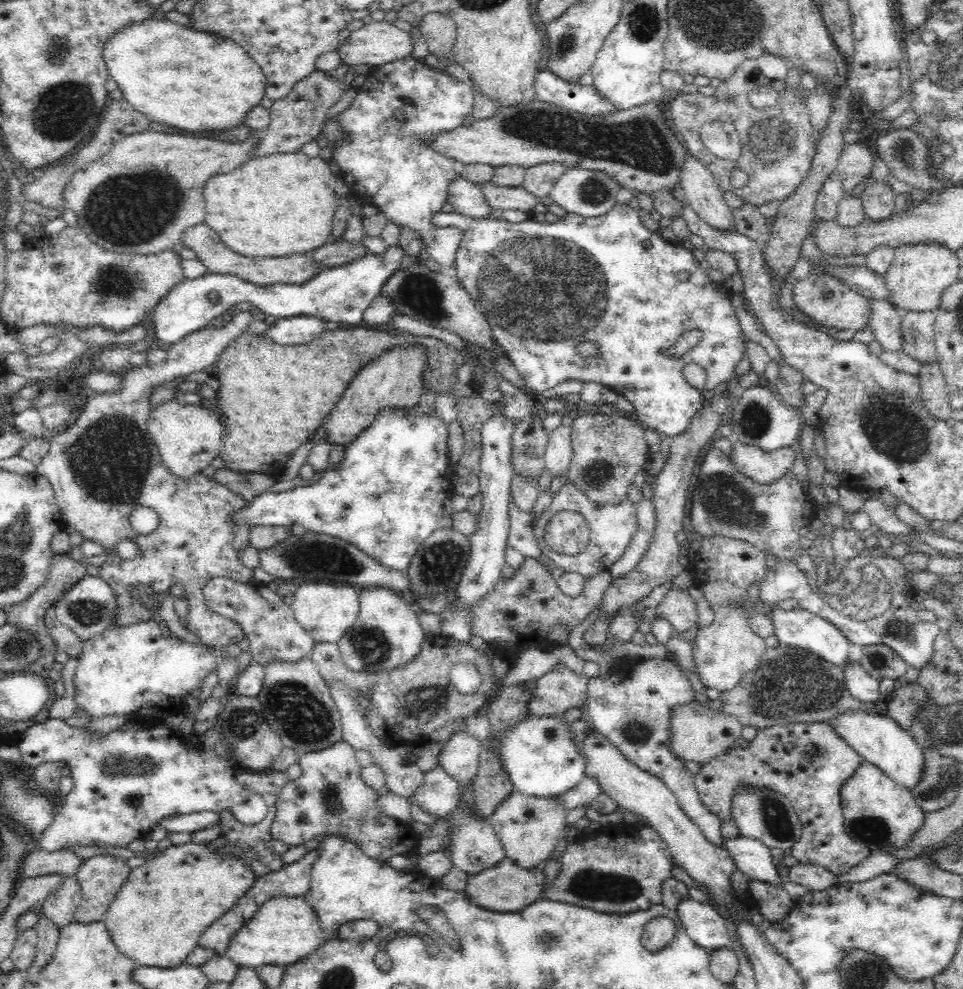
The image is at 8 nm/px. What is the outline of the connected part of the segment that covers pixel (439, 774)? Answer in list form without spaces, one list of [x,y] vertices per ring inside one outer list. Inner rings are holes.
[[[438,765],[423,773],[423,783],[406,799],[434,817],[446,818],[458,804],[460,794],[462,785]]]

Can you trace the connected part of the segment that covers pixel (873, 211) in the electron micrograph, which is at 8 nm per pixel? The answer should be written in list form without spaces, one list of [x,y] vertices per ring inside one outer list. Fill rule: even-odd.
[[[874,180],[861,193],[862,204],[866,217],[874,220],[885,220],[889,218],[896,208],[896,196],[888,182]]]

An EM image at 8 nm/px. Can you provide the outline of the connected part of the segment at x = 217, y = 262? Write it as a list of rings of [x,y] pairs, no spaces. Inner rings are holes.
[[[205,223],[192,226],[190,229],[184,231],[181,243],[185,249],[195,252],[196,258],[206,266],[208,273],[228,273],[258,286],[270,286],[270,284],[280,282],[284,284],[302,284],[302,282],[306,282],[306,280],[310,280],[312,276],[315,276],[322,268],[326,268],[310,259],[306,254],[291,254],[278,257],[254,257],[238,254],[222,243],[218,233],[211,230]]]

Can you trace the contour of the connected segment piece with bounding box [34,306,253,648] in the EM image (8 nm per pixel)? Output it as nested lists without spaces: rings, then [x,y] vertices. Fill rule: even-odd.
[[[248,306],[238,307],[231,311],[230,315],[229,321],[218,320],[213,324],[198,328],[167,347],[168,356],[164,362],[154,364],[154,366],[141,365],[124,369],[120,373],[123,375],[123,383],[119,393],[89,392],[88,401],[84,404],[82,412],[76,413],[70,426],[62,429],[60,434],[56,434],[49,440],[49,451],[37,464],[34,473],[46,477],[52,485],[67,531],[80,532],[85,539],[92,538],[105,548],[106,561],[101,566],[99,578],[110,586],[115,597],[118,613],[116,613],[117,618],[113,621],[115,623],[113,627],[132,626],[138,622],[151,620],[150,611],[129,594],[131,587],[148,585],[154,589],[154,593],[162,595],[175,582],[180,582],[184,585],[190,605],[186,616],[188,631],[199,636],[204,645],[217,648],[239,643],[245,635],[243,629],[234,620],[212,611],[212,607],[206,604],[202,588],[208,580],[220,576],[242,583],[251,583],[253,570],[244,566],[238,559],[238,552],[244,546],[248,546],[250,525],[240,525],[228,519],[232,510],[244,508],[246,501],[240,495],[232,493],[228,487],[220,484],[216,479],[209,479],[201,472],[189,479],[175,477],[168,472],[166,465],[162,465],[160,461],[158,447],[152,435],[147,431],[147,422],[151,413],[148,402],[150,402],[150,395],[154,392],[154,388],[166,380],[172,380],[175,376],[192,374],[214,366],[230,341],[244,334],[253,320],[253,314],[248,311]],[[138,507],[152,508],[158,513],[158,526],[148,534],[138,534],[132,528],[130,513]],[[124,538],[135,540],[141,547],[142,554],[138,558],[123,560],[112,551],[116,548],[116,544]]]

